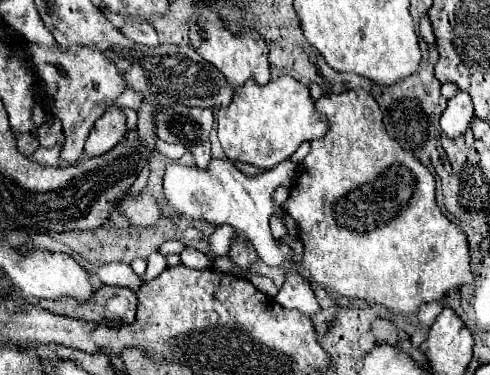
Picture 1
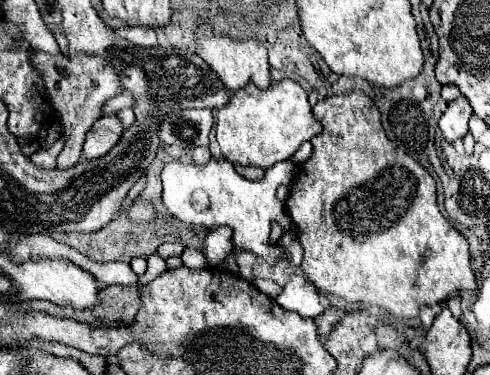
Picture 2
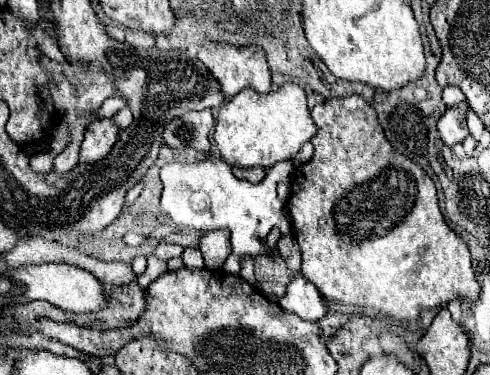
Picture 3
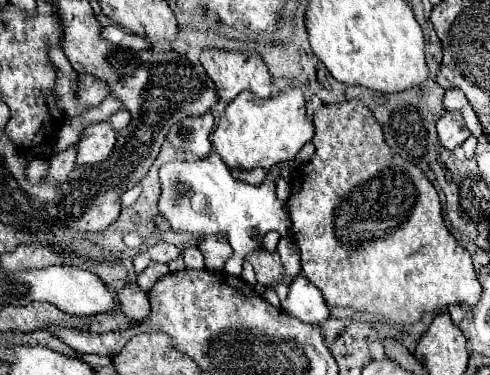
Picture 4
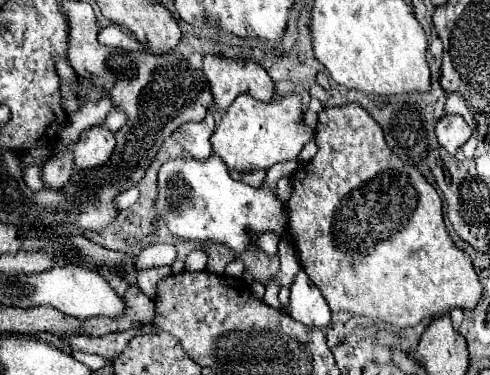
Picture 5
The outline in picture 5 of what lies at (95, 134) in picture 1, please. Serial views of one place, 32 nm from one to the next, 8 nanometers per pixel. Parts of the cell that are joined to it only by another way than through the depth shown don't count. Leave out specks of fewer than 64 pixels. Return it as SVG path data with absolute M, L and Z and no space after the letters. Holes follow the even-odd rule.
M92 126L80 134L80 140L72 146L74 164L76 170L94 170L104 166L110 160L110 154L114 150L114 134Z

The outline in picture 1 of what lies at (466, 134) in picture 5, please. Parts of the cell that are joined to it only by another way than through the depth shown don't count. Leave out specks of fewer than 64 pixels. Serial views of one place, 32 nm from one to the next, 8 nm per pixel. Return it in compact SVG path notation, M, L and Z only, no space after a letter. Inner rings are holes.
M458 92L452 100L448 100L446 110L442 112L442 118L440 118L442 132L450 140L456 140L456 138L464 136L472 116L474 116L474 108L472 108L470 96L466 92Z

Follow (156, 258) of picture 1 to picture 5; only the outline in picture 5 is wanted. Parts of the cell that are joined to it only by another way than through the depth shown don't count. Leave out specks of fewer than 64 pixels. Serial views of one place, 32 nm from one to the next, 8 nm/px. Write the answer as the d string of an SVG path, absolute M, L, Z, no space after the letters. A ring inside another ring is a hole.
M160 266L160 268L148 268L148 270L142 270L138 274L138 286L140 290L148 296L148 298L156 298L158 294L158 282L168 278L172 275L172 271L168 266Z

